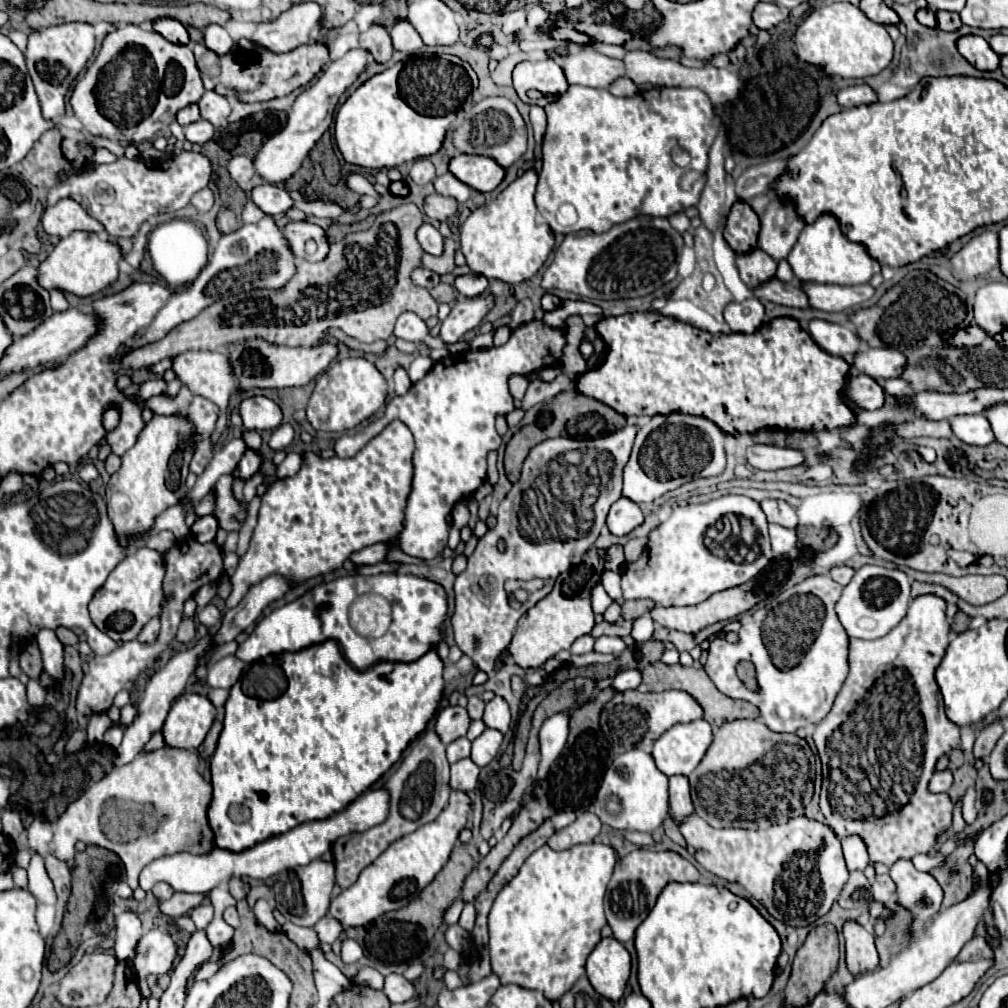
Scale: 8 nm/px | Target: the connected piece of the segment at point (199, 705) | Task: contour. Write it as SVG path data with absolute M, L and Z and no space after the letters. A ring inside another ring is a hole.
M198 693L180 695L172 703L162 729L166 745L176 749L198 749L214 723L214 717L216 709L208 697Z

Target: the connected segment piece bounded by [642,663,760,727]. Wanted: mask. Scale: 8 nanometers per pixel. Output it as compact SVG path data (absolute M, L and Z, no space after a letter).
M656 663L656 665L654 665L654 669L652 669L652 673L648 673L648 675L646 675L646 681L648 681L648 683L642 683L646 691L652 691L654 687L658 687L658 683L656 683L656 681L662 681L662 687L664 687L664 689L682 689L682 691L690 693L690 695L692 695L692 697L702 705L702 709L704 709L704 719L706 719L706 721L710 721L710 725L714 725L714 723L716 723L716 725L720 727L720 725L728 723L728 721L736 721L736 719L758 719L758 717L760 717L758 707L750 705L748 701L736 701L736 699L732 699L732 701L730 701L730 697L728 697L728 695L720 693L720 691L714 687L714 683L710 681L710 677L706 675L706 671L704 671L704 669Z

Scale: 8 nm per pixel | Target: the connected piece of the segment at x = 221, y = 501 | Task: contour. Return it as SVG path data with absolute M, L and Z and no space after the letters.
M222 475L216 483L216 509L214 515L220 521L220 527L226 531L240 529L244 517L246 517L246 507L244 503L236 503L232 495L232 475Z

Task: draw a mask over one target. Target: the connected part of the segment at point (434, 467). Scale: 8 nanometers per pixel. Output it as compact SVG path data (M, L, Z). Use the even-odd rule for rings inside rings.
M530 321L526 325L520 325L512 331L510 339L502 347L492 349L480 349L480 351L466 351L466 353L454 353L446 359L440 359L434 363L434 367L426 373L424 379L414 383L404 397L392 397L386 405L386 413L372 421L364 431L356 435L342 435L334 451L338 457L354 457L372 437L376 437L388 423L394 419L400 419L406 423L416 439L416 451L414 451L414 481L412 481L412 493L408 497L406 517L404 517L404 531L398 537L398 545L404 553L420 557L424 561L434 559L442 553L448 541L448 523L446 515L452 511L452 507L474 493L486 479L486 455L500 447L502 439L496 433L494 419L496 415L506 415L514 409L514 403L510 399L508 391L508 379L510 375L532 375L548 365L558 365L562 359L562 349L566 345L566 337L562 329L552 329L544 321Z

